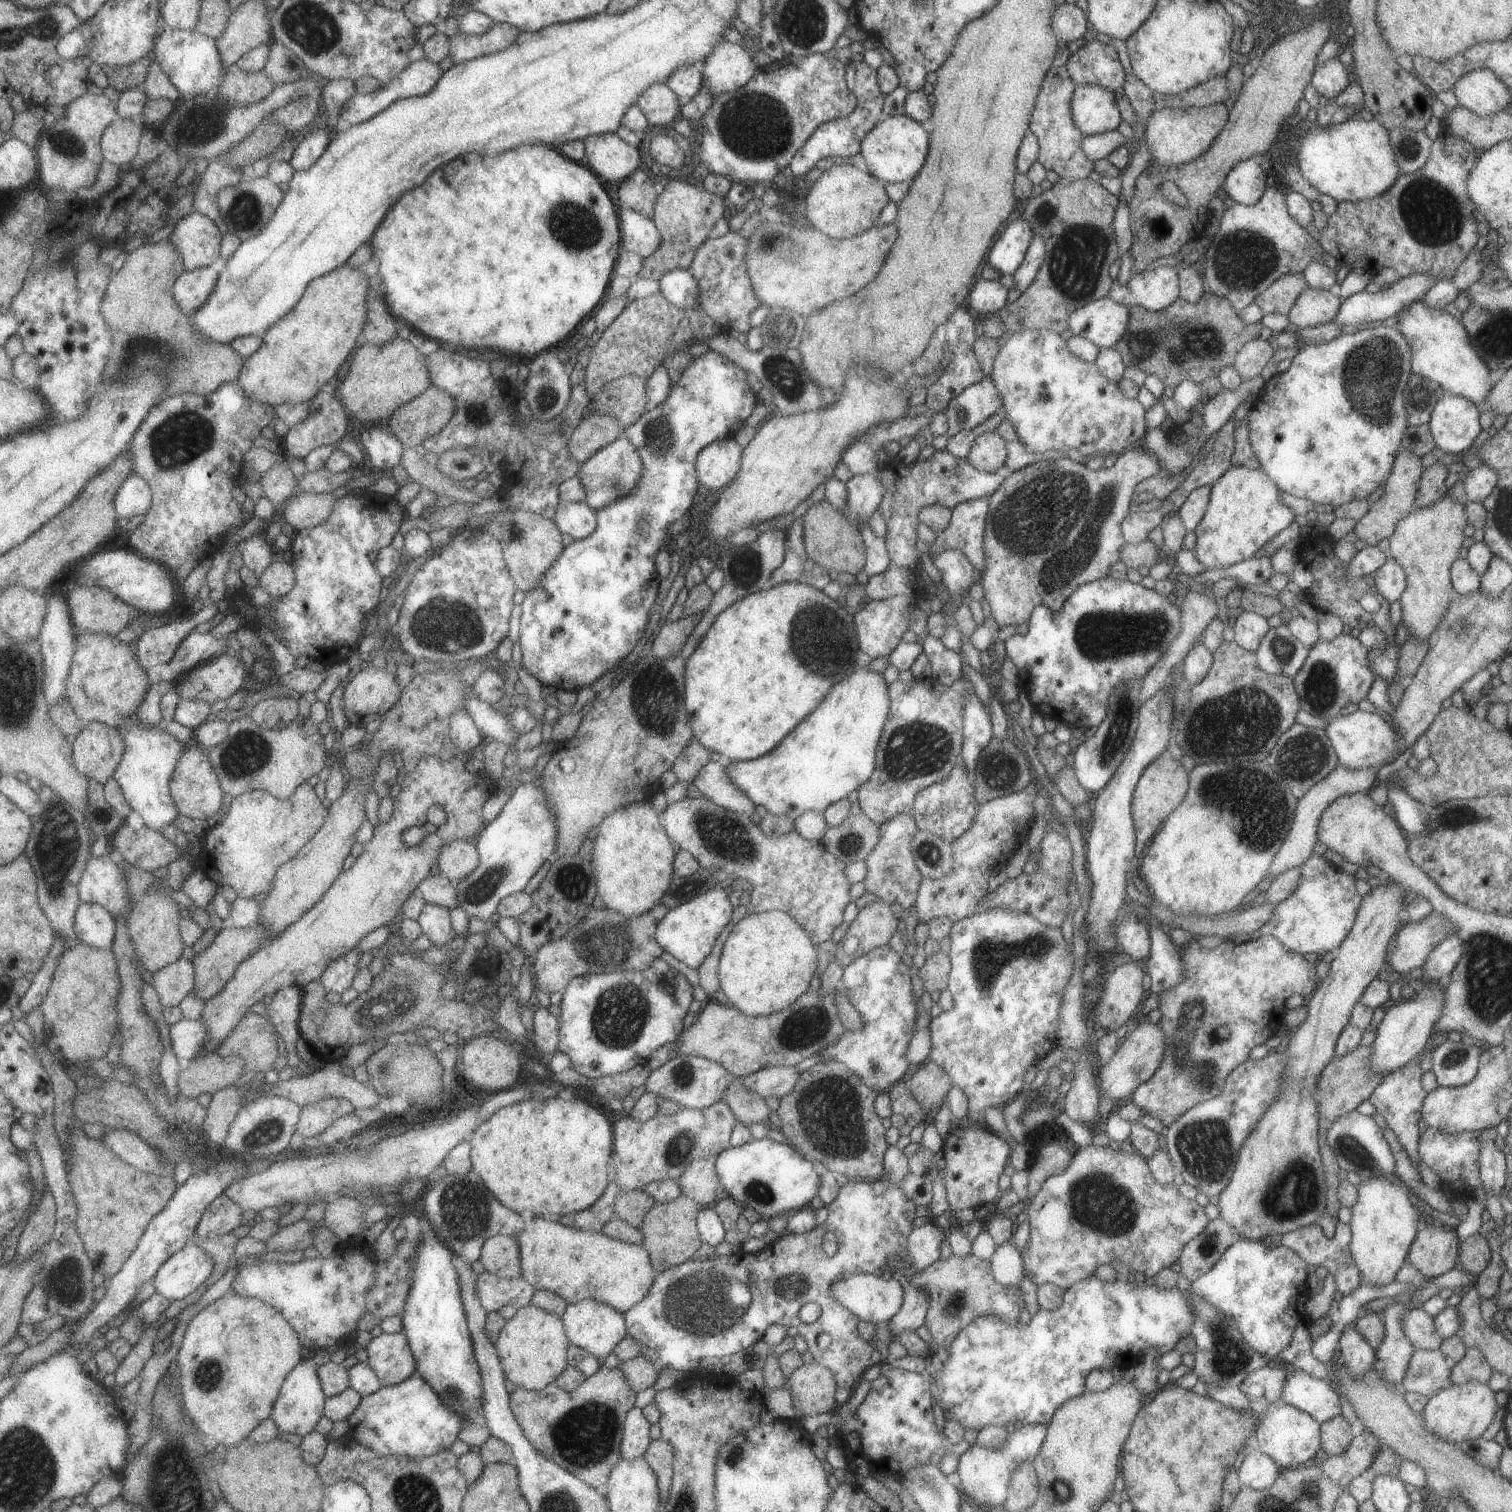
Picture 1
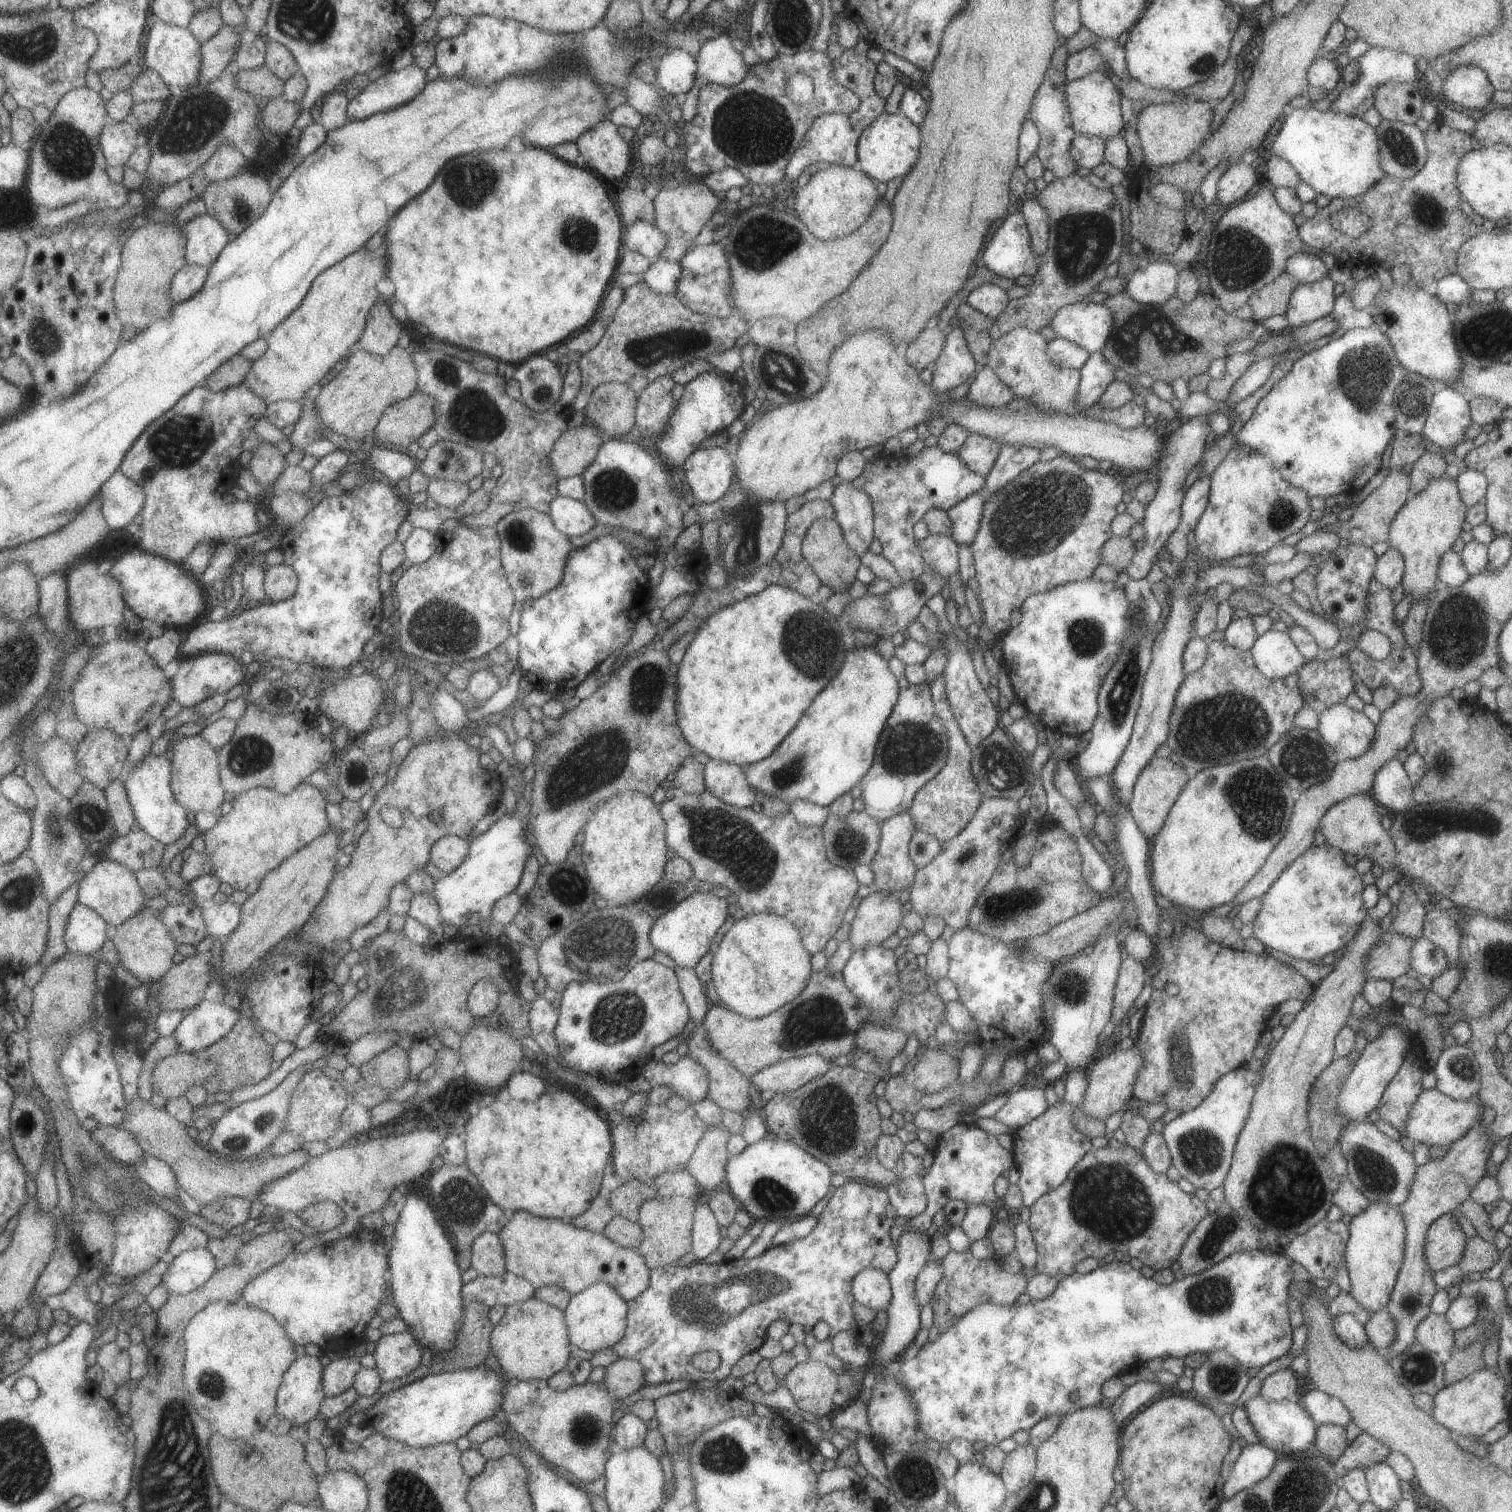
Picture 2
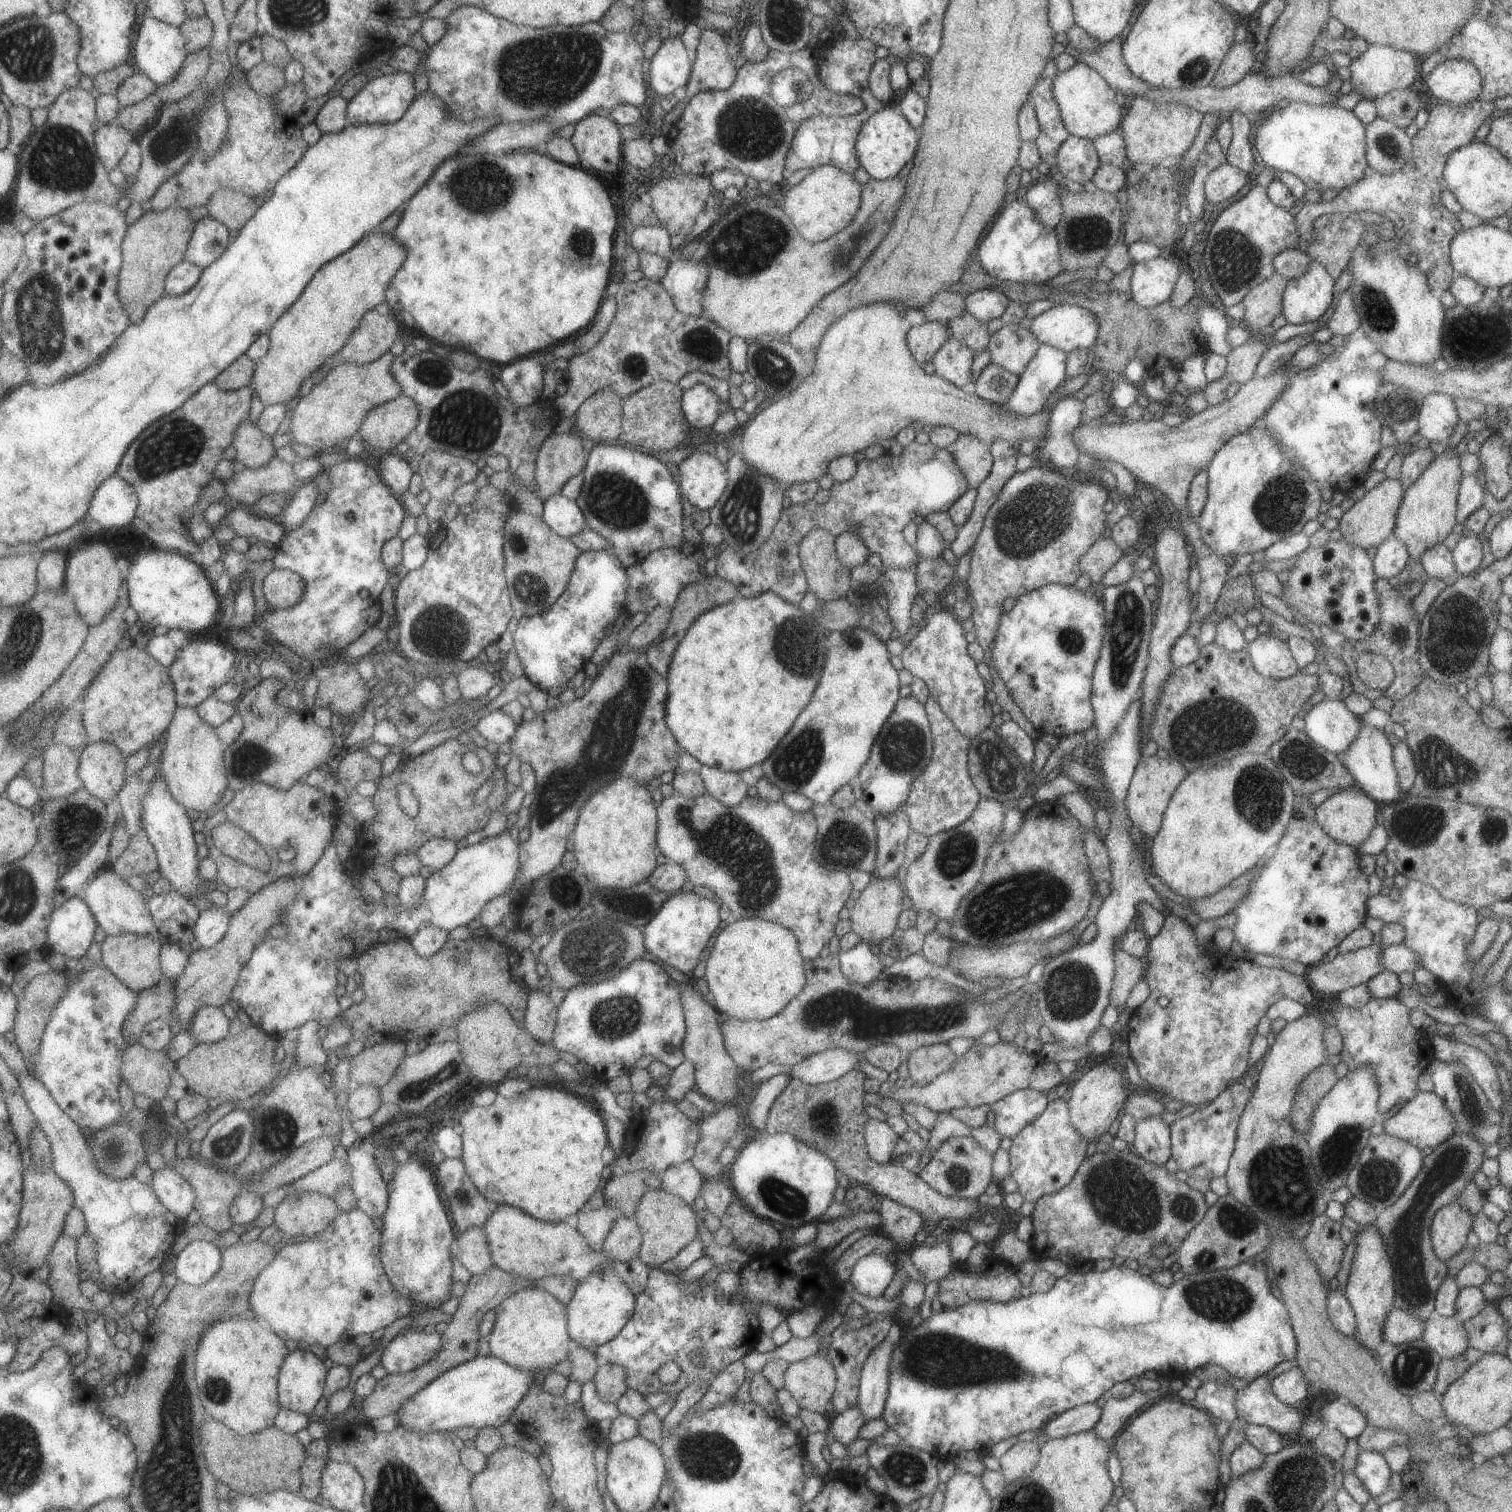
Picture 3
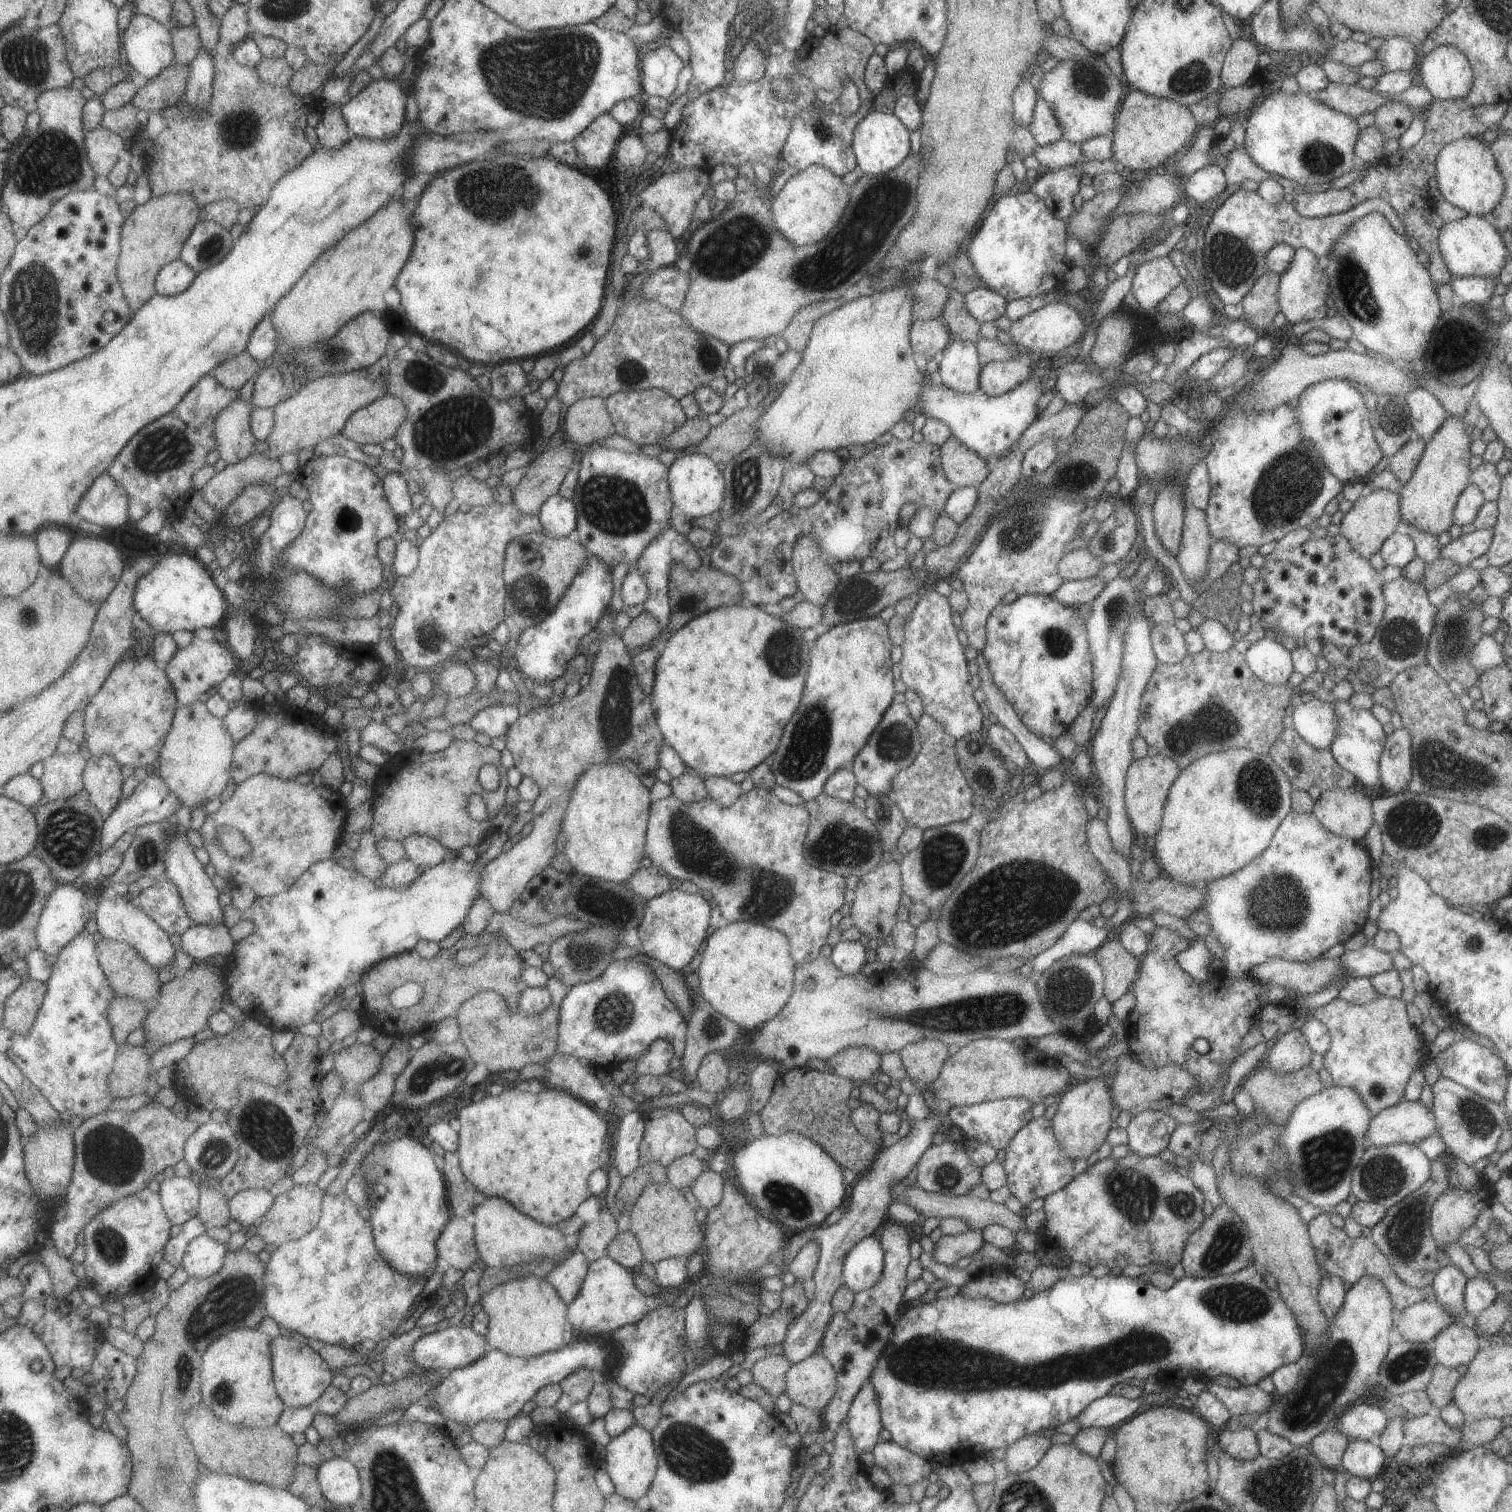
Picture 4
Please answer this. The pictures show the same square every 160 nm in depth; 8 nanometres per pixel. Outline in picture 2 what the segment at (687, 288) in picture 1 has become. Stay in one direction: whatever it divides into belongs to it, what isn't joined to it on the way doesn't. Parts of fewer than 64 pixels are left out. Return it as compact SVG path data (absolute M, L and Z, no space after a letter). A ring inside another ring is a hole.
M659 256L652 261L644 273L644 282L652 291L662 295L676 294L677 281L681 276L678 262Z

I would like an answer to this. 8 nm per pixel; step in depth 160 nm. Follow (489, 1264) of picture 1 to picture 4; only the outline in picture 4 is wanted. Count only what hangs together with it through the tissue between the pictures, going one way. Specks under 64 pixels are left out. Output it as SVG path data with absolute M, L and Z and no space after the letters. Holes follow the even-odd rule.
M452 1216L437 1240L436 1248L444 1267L452 1266L465 1272L481 1261L474 1240L474 1227L468 1218Z

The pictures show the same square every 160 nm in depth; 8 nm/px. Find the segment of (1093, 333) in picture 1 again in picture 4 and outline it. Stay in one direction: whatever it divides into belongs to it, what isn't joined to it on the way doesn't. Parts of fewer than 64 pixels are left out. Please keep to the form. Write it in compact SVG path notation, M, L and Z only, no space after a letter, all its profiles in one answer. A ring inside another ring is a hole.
M1055 301L1014 320L1007 332L1010 339L1013 339L1018 345L1031 349L1035 355L1041 352L1053 352L1058 358L1063 358L1067 347L1073 346L1073 343L1082 336L1086 329L1082 320L1083 317L1072 306Z

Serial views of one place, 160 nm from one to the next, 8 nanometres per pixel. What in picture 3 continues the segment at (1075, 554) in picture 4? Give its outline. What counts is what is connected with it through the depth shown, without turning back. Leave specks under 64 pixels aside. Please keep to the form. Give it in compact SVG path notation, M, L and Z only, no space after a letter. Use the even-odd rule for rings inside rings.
M1101 536L1078 560L1080 574L1086 574L1090 578L1091 585L1096 585L1102 580L1107 570L1122 556L1122 550L1111 537Z

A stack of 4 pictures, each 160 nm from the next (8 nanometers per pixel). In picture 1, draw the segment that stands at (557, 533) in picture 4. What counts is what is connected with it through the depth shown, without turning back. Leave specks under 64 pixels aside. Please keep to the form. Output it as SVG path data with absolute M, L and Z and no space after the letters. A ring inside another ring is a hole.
M558 501L553 521L562 535L569 535L573 540L582 539L596 527L596 510L589 508L585 502Z

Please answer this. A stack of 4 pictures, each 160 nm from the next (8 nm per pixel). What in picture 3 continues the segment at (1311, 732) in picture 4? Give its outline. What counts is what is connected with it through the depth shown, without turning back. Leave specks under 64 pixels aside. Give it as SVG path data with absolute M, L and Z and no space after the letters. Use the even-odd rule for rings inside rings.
M1316 698L1309 712L1303 719L1303 732L1320 747L1331 751L1336 756L1347 750L1360 731L1360 717L1352 712L1339 699Z

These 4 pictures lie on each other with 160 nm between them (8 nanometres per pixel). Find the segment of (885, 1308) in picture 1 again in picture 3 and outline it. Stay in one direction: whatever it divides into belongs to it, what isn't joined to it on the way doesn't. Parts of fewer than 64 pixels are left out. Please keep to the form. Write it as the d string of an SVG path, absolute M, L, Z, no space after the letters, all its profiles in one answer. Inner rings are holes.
M870 1253L854 1263L848 1281L860 1295L877 1298L882 1296L896 1269L892 1256L883 1257Z

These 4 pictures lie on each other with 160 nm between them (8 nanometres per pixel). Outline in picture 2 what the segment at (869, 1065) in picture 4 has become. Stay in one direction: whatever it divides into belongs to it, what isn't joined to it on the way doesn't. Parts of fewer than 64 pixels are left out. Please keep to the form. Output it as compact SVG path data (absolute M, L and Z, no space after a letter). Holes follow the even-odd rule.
M805 1055L763 1067L753 1073L749 1080L756 1090L770 1090L774 1093L794 1091L831 1066L830 1060L822 1056Z

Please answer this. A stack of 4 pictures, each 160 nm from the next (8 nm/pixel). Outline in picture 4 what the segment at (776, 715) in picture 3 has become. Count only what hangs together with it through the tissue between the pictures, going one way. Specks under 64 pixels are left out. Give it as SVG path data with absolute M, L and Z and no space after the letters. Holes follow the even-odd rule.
M737 604L705 611L703 614L693 617L687 624L679 628L679 630L670 634L665 647L656 660L654 687L652 688L650 697L657 726L664 738L664 744L673 748L683 761L683 764L685 764L686 770L697 772L701 777L729 777L731 774L737 774L737 772L748 772L752 768L755 768L761 761L771 756L780 741L783 727L797 710L801 698L801 688L803 688L803 680L806 677L805 672L807 672L809 660L809 646L801 640L801 633L801 630L793 628L793 626L781 617L776 617L764 611L762 607L758 607L757 605L743 607Z

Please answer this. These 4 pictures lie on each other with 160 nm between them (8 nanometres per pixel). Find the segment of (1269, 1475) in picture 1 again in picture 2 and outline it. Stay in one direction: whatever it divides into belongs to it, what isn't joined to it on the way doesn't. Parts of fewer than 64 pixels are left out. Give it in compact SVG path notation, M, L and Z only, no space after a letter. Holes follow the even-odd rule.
M1261 1443L1245 1444L1227 1480L1222 1484L1224 1498L1228 1499L1238 1490L1249 1488L1265 1478L1271 1472L1277 1457L1274 1450Z

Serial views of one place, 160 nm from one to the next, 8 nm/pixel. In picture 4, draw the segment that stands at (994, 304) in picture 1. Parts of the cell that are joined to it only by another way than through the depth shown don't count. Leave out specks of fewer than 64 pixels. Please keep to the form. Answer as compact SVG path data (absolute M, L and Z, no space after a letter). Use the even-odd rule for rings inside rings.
M989 287L972 289L964 294L967 312L979 323L995 321L1004 313L1006 300L996 290Z

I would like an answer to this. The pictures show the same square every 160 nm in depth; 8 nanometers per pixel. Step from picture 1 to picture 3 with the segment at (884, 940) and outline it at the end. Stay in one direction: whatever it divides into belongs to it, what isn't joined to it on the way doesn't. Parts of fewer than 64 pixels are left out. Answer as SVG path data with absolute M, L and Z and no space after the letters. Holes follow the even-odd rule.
M871 875L866 887L854 900L855 903L850 913L851 931L860 938L861 942L870 944L876 944L880 940L889 938L896 928L899 913L902 911L901 900L903 900L903 896L904 893L902 893L897 878L880 879Z

